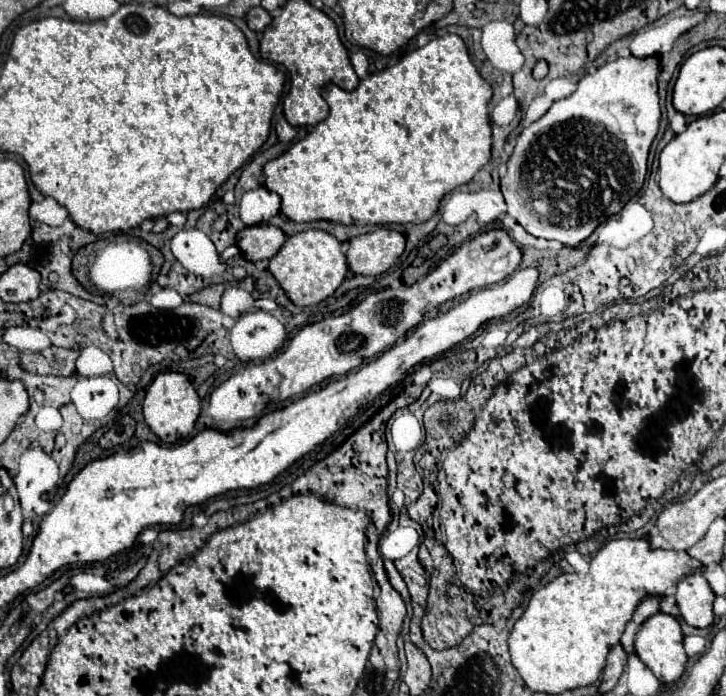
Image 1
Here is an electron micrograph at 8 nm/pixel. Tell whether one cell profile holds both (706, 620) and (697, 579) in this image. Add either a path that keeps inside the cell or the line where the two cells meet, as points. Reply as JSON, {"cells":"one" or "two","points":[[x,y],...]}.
{"cells":"one","points":[[698,600]]}

